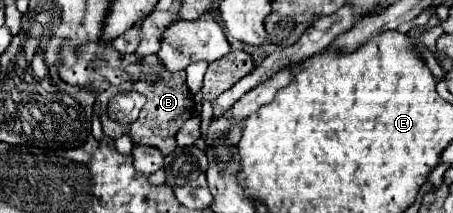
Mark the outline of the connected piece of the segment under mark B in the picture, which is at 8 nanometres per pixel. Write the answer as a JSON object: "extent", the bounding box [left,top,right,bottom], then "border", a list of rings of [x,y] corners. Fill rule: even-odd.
{"extent":[58,41,194,155],"border":[[[64,41],[64,47],[60,47],[58,75],[68,85],[90,89],[90,91],[96,93],[94,113],[102,121],[104,135],[108,135],[112,139],[122,135],[122,125],[114,123],[106,115],[106,103],[112,99],[112,95],[116,95],[118,91],[122,91],[126,87],[134,87],[136,91],[146,95],[148,101],[142,107],[142,113],[140,113],[138,121],[132,123],[132,127],[130,127],[132,133],[130,135],[132,135],[136,145],[138,143],[140,145],[154,145],[164,155],[174,151],[176,131],[182,127],[182,123],[186,119],[190,119],[190,115],[194,111],[194,101],[192,101],[190,89],[186,87],[186,73],[184,71],[178,71],[178,73],[166,71],[162,67],[162,63],[158,63],[156,55],[150,55],[150,57],[142,59],[142,63],[140,63],[138,59],[134,59],[134,55],[120,55],[118,51],[114,51],[112,45],[102,47],[100,43],[84,43],[80,47],[72,47],[72,45],[68,45],[68,41]]]}

